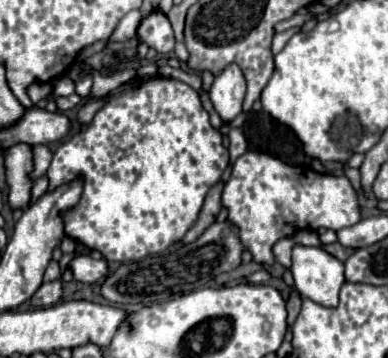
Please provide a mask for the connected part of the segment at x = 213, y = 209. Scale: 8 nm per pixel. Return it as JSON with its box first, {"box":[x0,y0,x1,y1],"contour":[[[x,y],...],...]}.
{"box":[183,181,225,243],"contour":[[[219,181],[219,183],[215,183],[215,185],[211,187],[211,191],[207,193],[197,223],[195,223],[195,225],[191,227],[191,231],[183,237],[185,243],[193,243],[193,241],[217,219],[217,215],[219,215],[219,211],[221,211],[221,193],[223,193],[223,185],[225,185],[225,183]]]}

